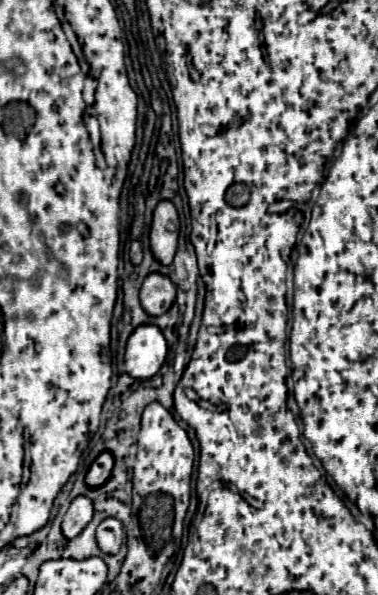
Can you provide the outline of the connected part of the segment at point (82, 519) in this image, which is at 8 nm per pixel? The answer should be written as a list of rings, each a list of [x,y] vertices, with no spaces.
[[[76,497],[62,521],[62,533],[66,539],[74,539],[92,519],[92,501],[88,497]]]

